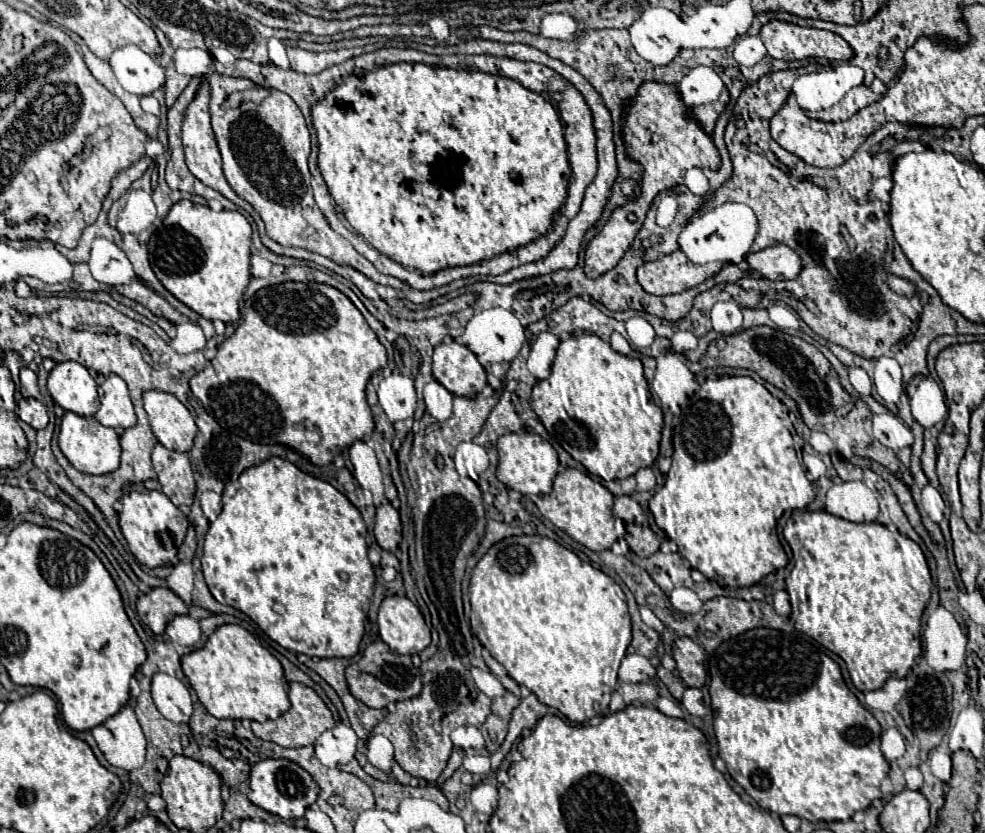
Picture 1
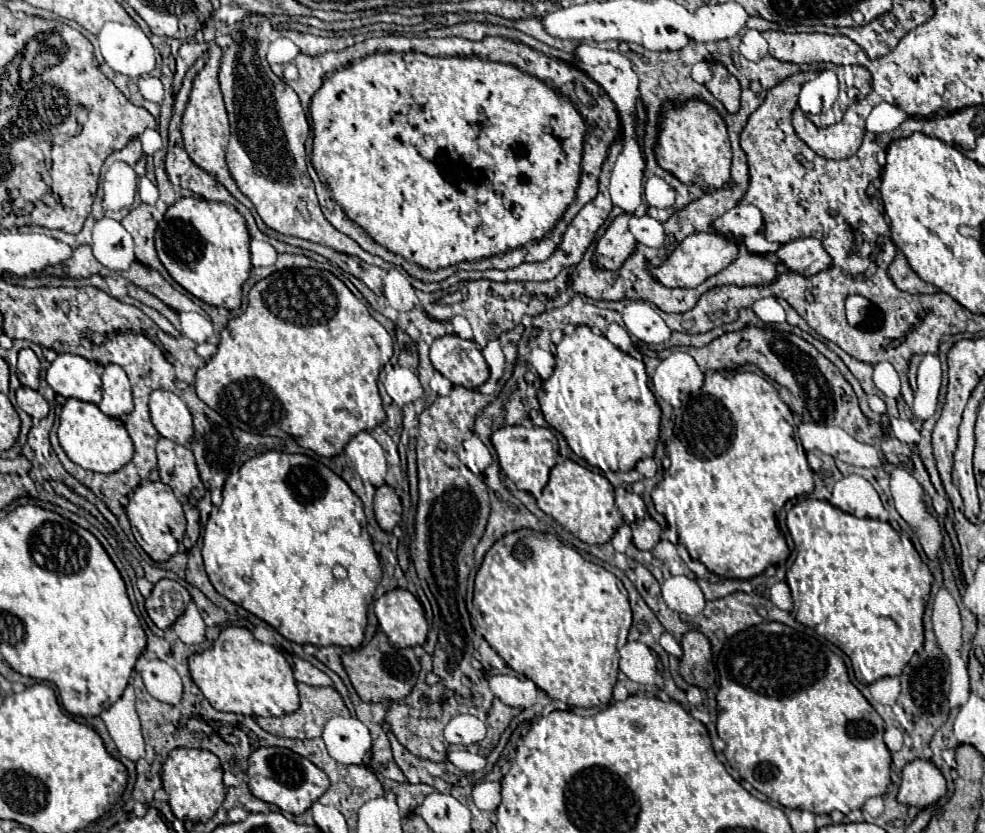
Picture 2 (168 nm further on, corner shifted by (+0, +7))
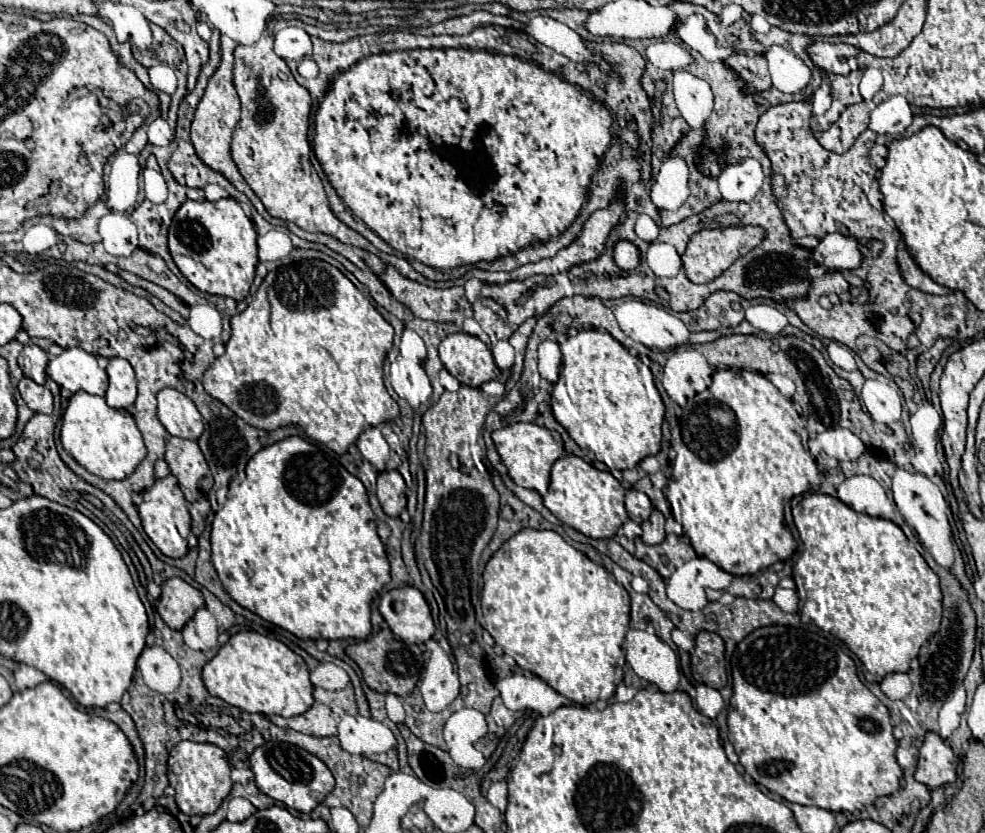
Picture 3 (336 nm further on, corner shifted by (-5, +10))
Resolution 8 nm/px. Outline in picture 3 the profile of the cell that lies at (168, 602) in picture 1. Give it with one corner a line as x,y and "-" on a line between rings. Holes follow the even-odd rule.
169,578
161,590
163,594
157,600
157,612
173,630
181,630
193,614
205,606
203,594
181,578

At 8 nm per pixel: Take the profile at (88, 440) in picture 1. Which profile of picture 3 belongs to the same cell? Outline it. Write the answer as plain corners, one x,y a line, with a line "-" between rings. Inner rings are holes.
75,392
63,414
61,424
63,448
91,474
103,480
125,480
133,474
137,464
145,458
143,436
131,414
113,410
105,398
87,392

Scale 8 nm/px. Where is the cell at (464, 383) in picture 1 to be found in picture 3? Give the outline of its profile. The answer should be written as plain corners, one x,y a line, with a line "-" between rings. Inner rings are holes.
457,332
439,344
443,366
461,382
479,388
483,382
499,378
499,368
491,350
477,336

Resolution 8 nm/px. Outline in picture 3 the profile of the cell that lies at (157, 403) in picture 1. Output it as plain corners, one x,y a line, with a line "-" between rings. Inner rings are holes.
165,388
157,394
159,420
171,436
197,440
203,432
203,416
195,404
179,390

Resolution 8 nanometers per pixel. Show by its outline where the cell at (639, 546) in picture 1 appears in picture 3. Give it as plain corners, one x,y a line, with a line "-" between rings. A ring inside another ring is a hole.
653,510
653,514
651,514
651,518
647,520
647,522
643,522
641,524
641,528
643,528
643,542
645,544
659,544
659,542
663,542
665,540
665,518
661,516
661,512
657,512
657,510

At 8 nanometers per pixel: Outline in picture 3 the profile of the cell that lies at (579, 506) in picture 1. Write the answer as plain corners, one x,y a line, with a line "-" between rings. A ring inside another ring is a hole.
561,456
553,466
551,466
551,474
549,474
549,490
543,496
545,506
567,526
571,526
573,530
581,532
583,536
589,538
613,538
617,534
617,530
621,528
623,522
627,522
627,512
623,506
623,486
613,478
611,472
601,472
597,468
593,468
591,464
587,464
585,460
581,460
579,456

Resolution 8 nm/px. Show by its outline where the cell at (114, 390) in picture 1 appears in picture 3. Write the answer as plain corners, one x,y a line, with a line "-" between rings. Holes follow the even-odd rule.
111,358
107,366
109,388
105,400
111,408
129,408
137,398
137,380
133,366
123,358

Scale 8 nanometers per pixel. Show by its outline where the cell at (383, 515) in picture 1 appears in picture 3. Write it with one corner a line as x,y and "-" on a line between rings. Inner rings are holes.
385,470
377,474
377,498
389,516
399,516
407,506
407,486
397,470

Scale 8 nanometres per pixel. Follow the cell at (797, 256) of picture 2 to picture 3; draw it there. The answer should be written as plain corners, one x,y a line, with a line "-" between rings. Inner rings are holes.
839,232
827,234
813,250
815,262
829,270
853,270
861,266
861,250
855,236
843,236

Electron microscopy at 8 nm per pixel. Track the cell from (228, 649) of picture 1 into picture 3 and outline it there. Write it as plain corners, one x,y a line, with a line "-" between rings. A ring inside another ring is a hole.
239,632
205,664
203,682
211,696
225,700
245,712
297,716
313,704
313,684
305,660
283,642
257,632

